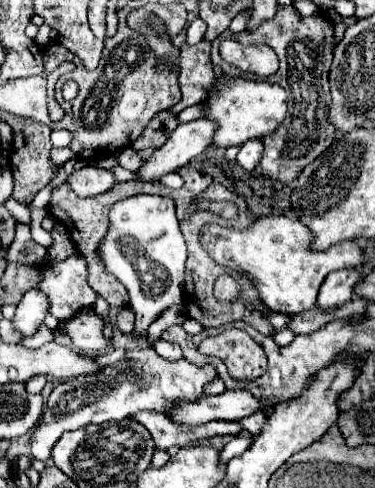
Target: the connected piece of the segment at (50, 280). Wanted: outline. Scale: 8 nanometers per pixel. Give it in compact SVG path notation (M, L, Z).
M72 254L64 262L48 264L42 270L42 282L38 284L38 290L46 292L46 296L50 300L50 314L60 322L70 320L70 316L80 312L82 308L92 308L98 298L98 294L88 284L88 268L86 268L86 260L82 254Z

